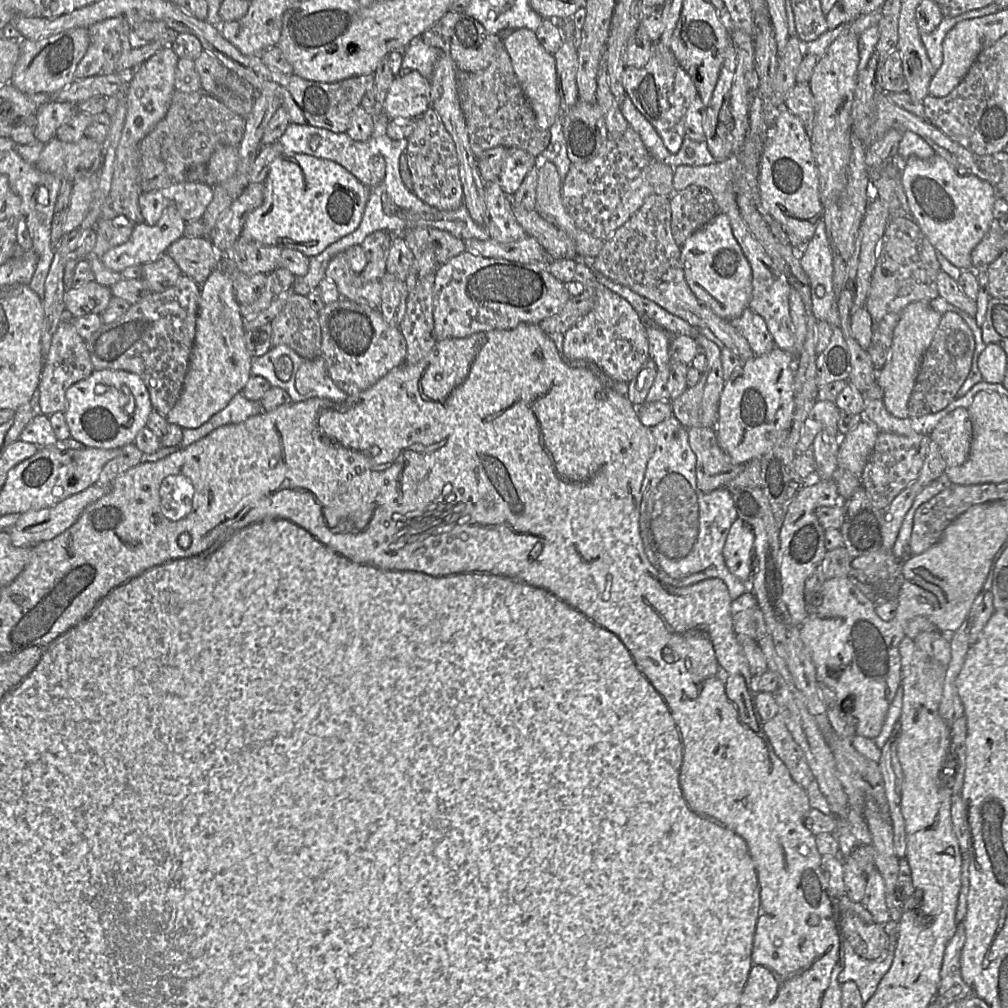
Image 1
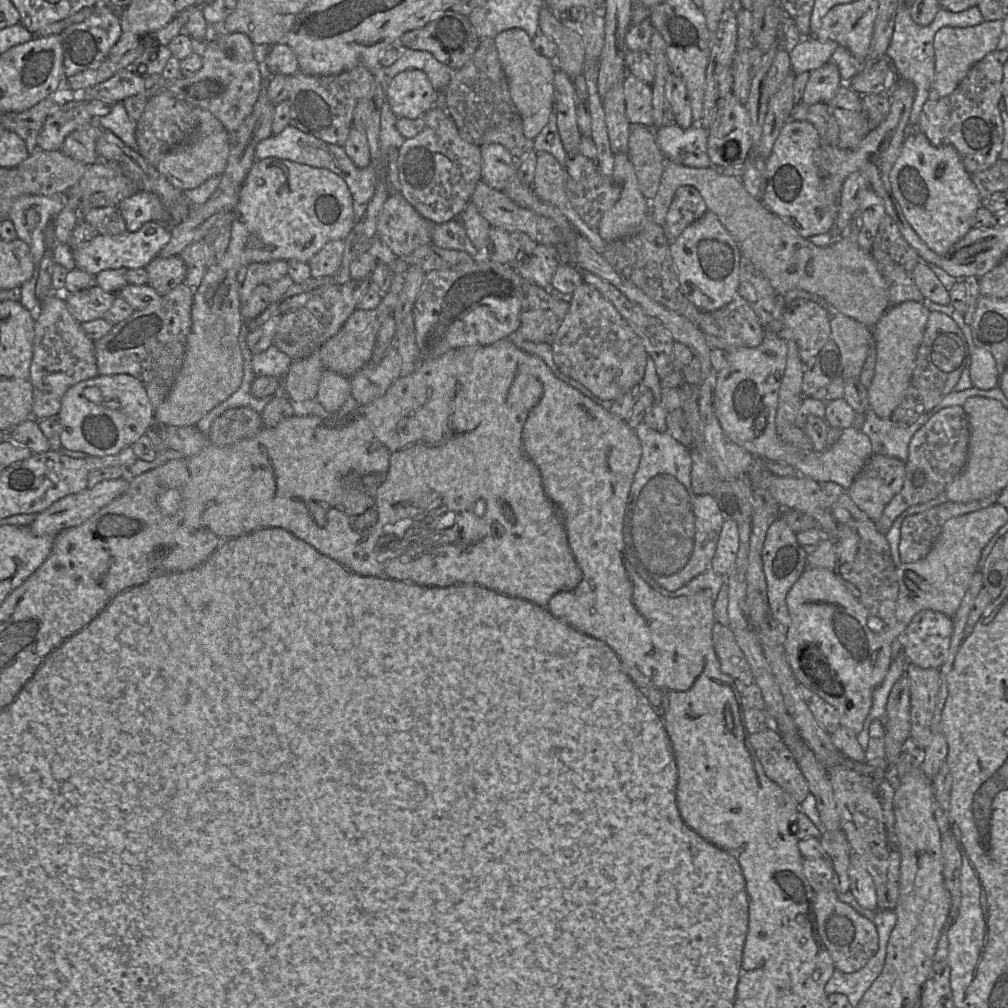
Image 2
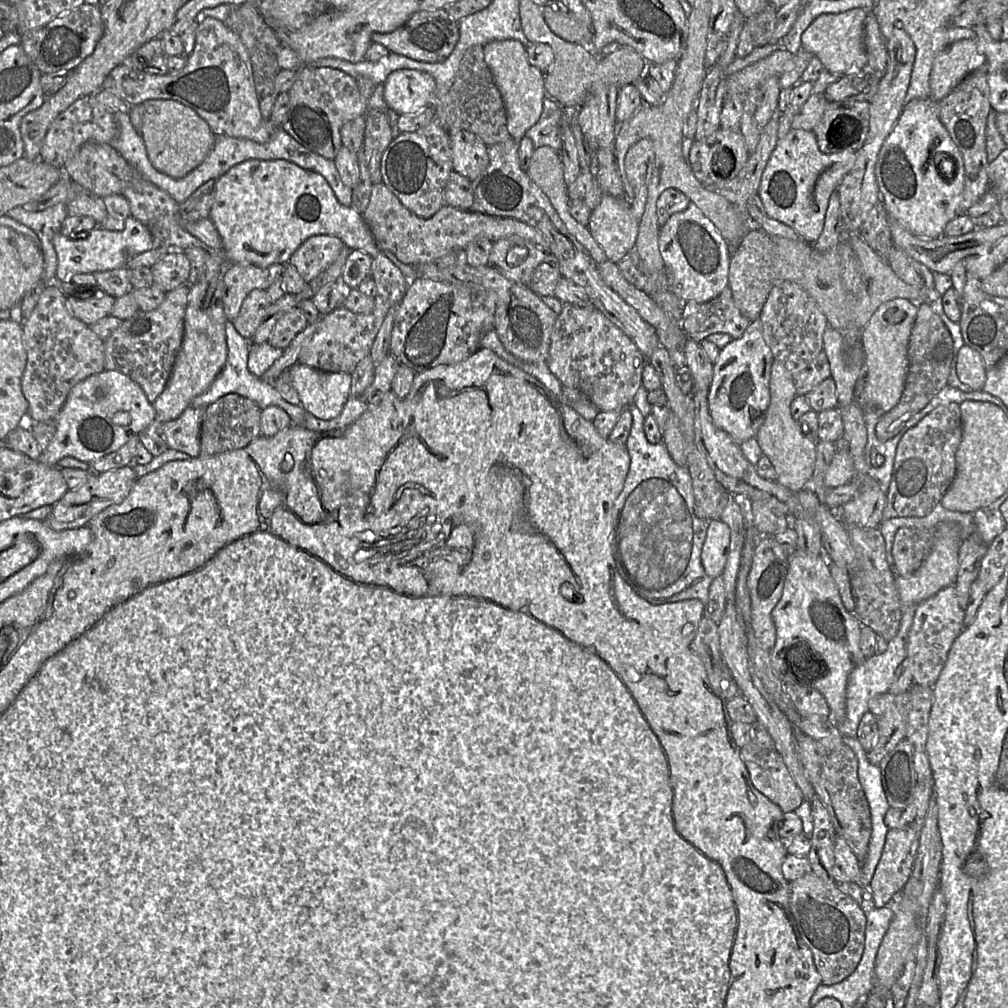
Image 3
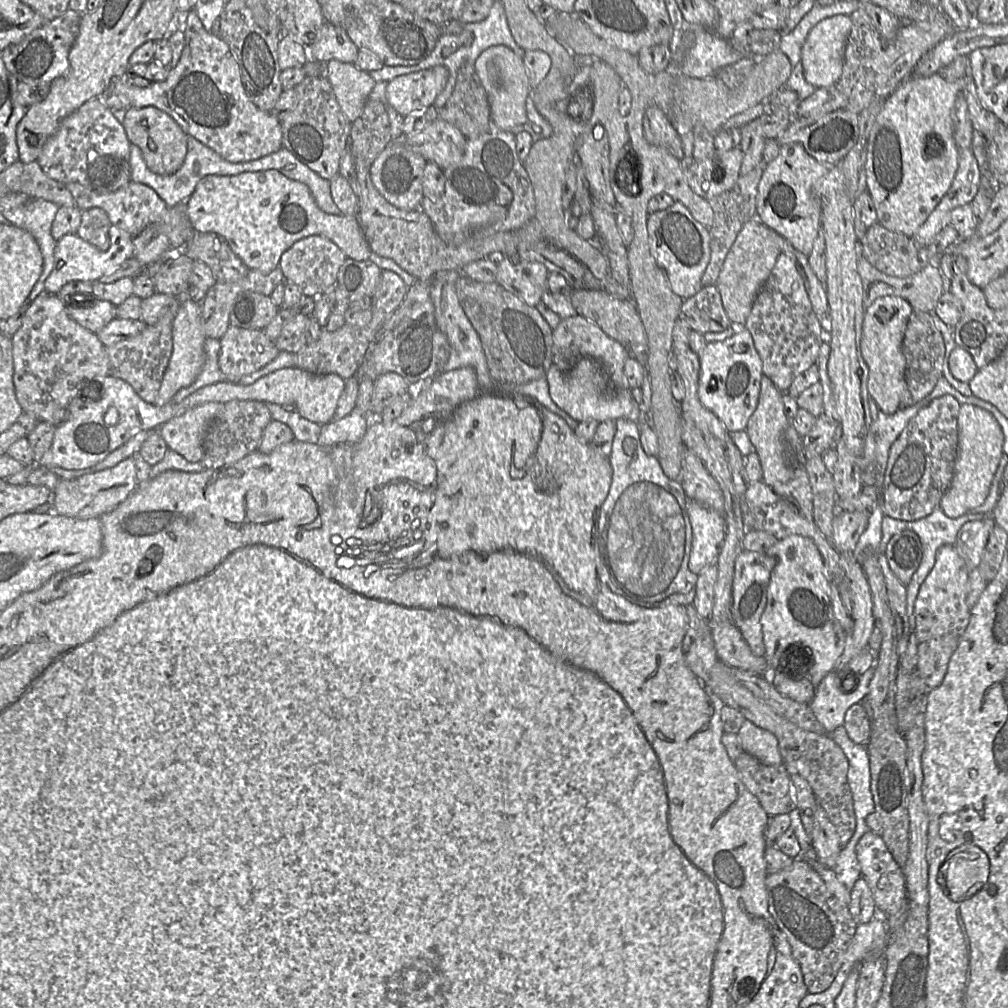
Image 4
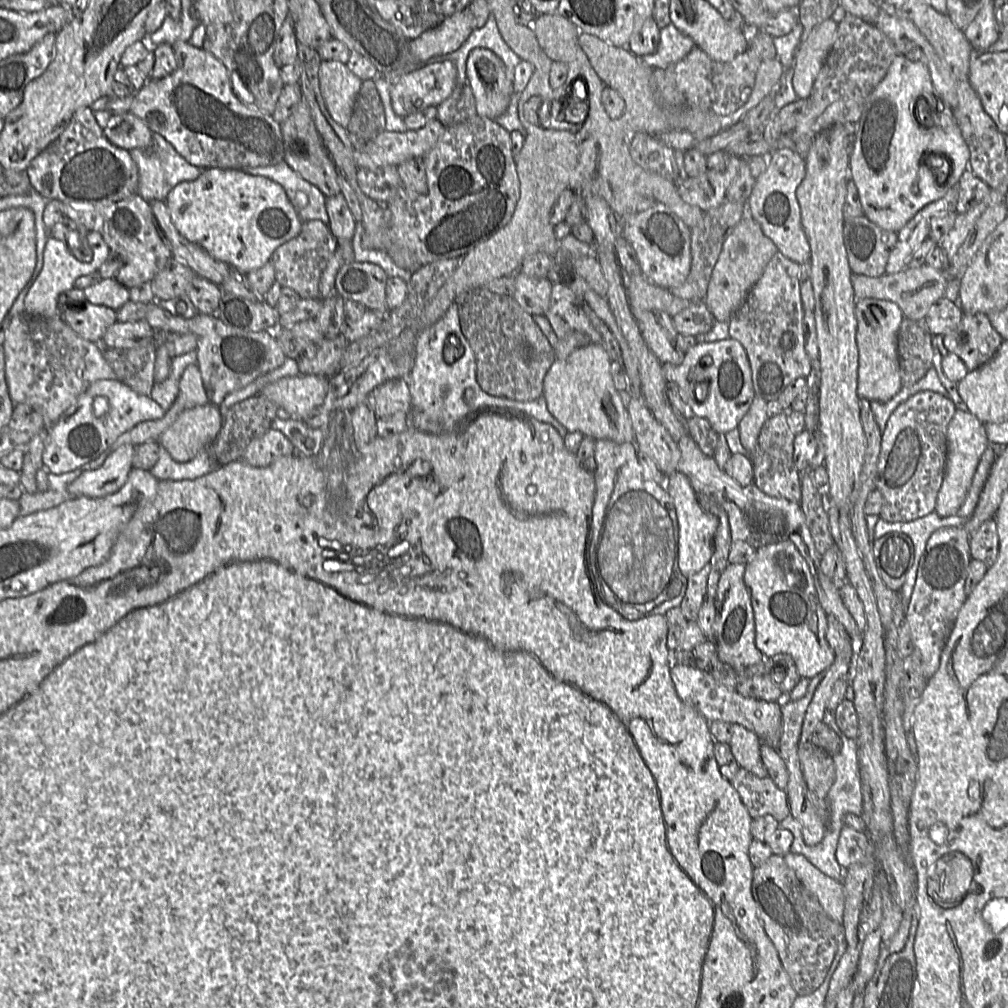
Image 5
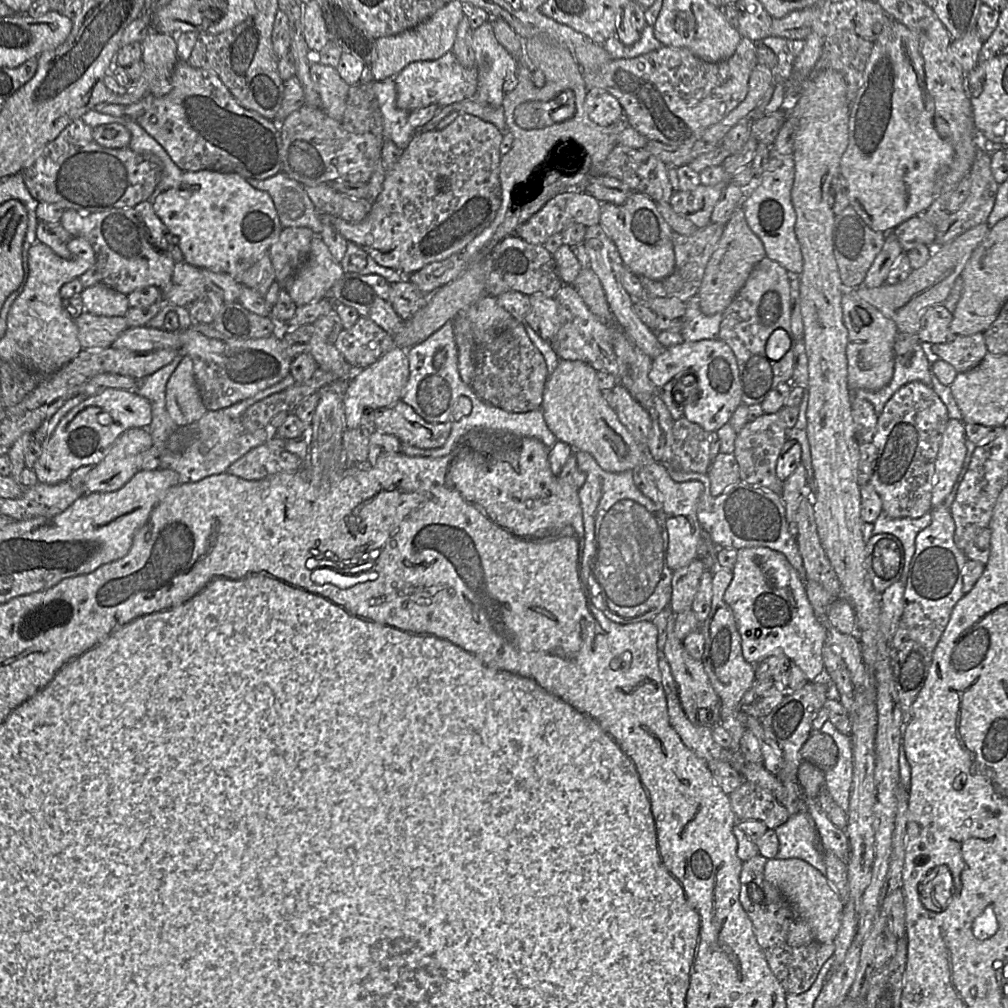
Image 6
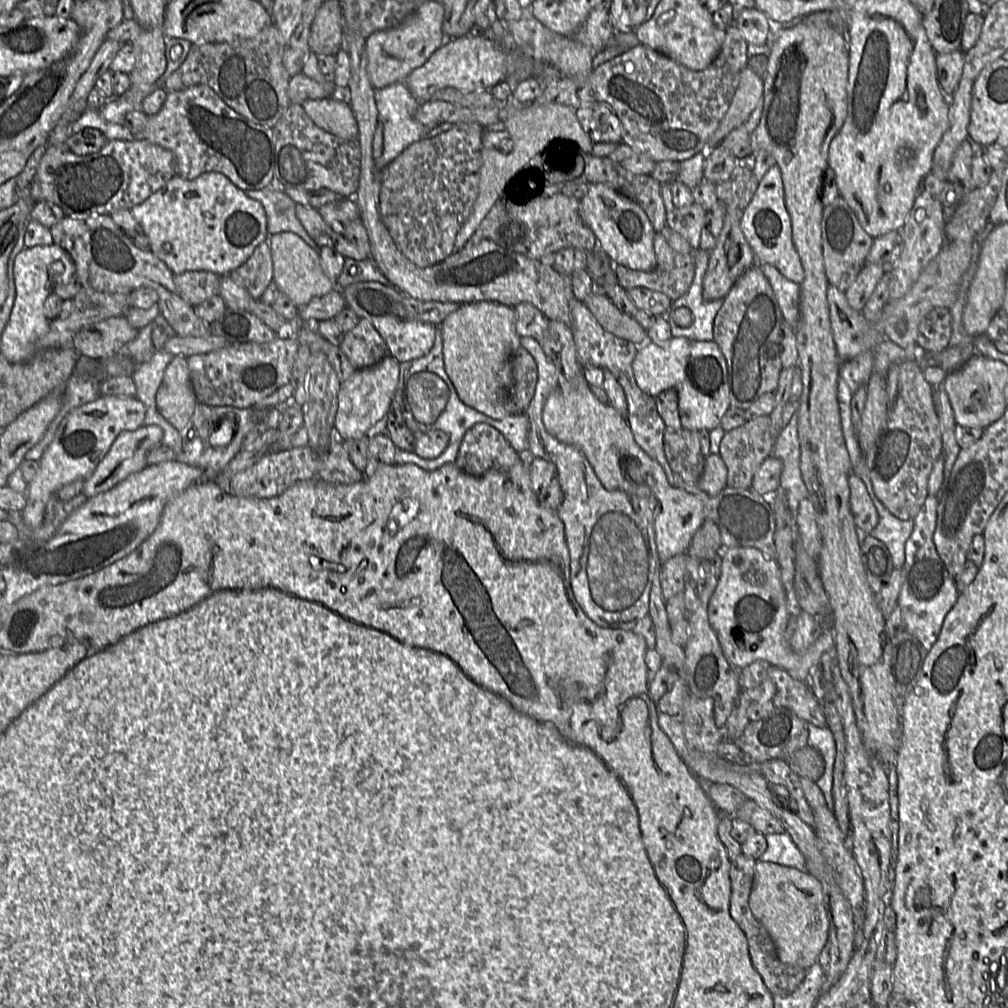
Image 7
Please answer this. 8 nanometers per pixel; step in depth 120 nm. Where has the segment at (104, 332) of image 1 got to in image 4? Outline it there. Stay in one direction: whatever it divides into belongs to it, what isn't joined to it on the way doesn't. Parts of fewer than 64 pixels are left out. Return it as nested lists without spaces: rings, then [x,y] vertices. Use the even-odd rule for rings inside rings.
[[[174,298],[172,305],[153,325],[146,326],[138,335],[106,347],[110,361],[110,375],[130,384],[139,397],[148,404],[154,404],[167,369],[172,350],[172,327],[180,301]]]

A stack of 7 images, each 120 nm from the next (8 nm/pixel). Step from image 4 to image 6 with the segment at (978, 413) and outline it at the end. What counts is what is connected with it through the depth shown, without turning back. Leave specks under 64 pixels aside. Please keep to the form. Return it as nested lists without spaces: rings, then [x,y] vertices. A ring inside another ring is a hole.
[[[950,419],[944,431],[935,462],[932,508],[940,506],[957,489],[967,455],[965,423]]]

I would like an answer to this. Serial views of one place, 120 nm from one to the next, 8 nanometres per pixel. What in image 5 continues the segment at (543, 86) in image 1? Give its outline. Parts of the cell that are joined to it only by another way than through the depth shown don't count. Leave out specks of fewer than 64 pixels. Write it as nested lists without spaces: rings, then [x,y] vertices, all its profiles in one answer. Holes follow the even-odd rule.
[[[475,48],[470,52],[466,62],[466,80],[471,86],[479,116],[494,120],[508,109],[515,93],[513,78],[514,72],[507,71],[504,62],[491,50]]]

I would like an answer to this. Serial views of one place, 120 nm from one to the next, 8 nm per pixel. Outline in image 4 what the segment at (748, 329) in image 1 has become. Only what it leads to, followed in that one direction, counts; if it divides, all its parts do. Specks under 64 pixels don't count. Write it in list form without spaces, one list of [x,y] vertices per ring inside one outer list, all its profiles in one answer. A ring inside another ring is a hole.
[[[715,284],[703,287],[694,296],[684,299],[679,319],[701,334],[722,332],[732,327]]]

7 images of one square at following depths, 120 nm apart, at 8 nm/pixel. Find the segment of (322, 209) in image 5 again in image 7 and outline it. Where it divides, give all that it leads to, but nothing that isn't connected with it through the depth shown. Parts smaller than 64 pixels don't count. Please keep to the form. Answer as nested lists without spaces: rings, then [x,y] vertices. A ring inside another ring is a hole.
[[[274,177],[269,185],[259,190],[244,191],[246,196],[259,201],[267,218],[268,236],[293,232],[311,247],[314,241],[296,216],[296,203],[284,192],[285,187]]]

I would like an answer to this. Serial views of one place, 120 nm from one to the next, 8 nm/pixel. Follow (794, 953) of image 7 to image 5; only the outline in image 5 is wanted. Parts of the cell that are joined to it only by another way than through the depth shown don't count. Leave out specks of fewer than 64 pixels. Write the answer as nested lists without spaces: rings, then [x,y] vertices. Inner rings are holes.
[[[788,853],[784,860],[804,887],[817,899],[825,913],[832,920],[843,923],[845,908],[843,882],[824,874],[801,854]]]

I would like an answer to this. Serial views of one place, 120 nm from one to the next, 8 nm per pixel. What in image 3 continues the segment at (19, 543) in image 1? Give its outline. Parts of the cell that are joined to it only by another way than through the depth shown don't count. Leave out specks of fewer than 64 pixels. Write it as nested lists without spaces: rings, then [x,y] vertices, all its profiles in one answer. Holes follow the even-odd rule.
[[[132,465],[100,474],[92,474],[86,483],[78,488],[68,490],[52,506],[51,514],[44,521],[53,530],[75,529],[85,526],[94,516],[109,506],[121,503],[128,496],[137,479]]]

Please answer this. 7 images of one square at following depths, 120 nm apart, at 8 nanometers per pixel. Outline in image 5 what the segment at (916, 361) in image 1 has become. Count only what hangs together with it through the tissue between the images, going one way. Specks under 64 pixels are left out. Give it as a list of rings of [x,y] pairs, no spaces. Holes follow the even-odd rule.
[[[858,299],[855,303],[857,319],[856,342],[859,351],[857,393],[860,398],[886,402],[901,389],[897,336],[904,315],[897,304],[888,300]]]

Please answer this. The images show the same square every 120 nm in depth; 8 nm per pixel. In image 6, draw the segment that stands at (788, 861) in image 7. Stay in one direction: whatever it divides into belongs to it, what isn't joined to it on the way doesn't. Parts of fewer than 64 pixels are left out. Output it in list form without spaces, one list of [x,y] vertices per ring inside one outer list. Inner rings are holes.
[[[807,812],[793,814],[775,829],[779,841],[777,859],[801,859],[824,874],[823,848],[813,819]]]

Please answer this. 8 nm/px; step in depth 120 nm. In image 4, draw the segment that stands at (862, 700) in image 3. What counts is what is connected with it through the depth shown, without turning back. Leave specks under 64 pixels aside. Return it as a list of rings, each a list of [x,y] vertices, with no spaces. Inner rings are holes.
[[[871,666],[856,676],[855,687],[851,691],[842,690],[839,672],[832,671],[816,687],[814,698],[808,705],[827,734],[844,725],[846,711],[862,702],[869,691],[874,672],[875,666]]]

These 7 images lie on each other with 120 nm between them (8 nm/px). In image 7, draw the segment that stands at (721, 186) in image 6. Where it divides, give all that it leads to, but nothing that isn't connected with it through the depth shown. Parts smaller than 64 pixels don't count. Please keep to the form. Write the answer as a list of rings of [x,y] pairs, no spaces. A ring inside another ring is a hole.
[[[693,203],[685,208],[674,207],[666,214],[666,225],[682,235],[692,249],[699,249],[707,211],[701,205]]]

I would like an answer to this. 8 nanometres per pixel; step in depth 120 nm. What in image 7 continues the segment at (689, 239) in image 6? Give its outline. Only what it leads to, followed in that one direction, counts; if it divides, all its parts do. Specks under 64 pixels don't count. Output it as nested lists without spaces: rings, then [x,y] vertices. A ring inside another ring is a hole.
[[[661,233],[654,238],[656,267],[651,271],[638,271],[615,265],[614,274],[626,291],[644,287],[665,294],[672,301],[689,289],[695,274],[693,251],[682,254],[674,251]]]

